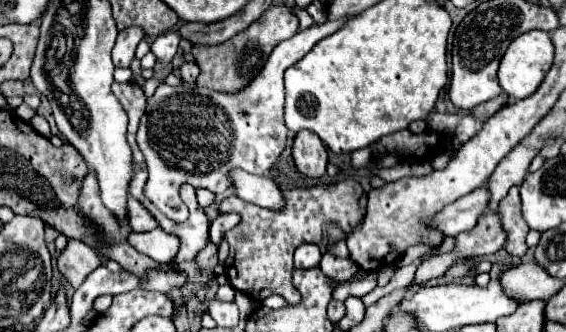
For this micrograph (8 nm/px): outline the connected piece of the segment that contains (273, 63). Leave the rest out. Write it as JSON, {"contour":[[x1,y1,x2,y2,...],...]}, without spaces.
{"contour":[[350,17,312,25,310,29,298,31,292,39,278,43,260,75,236,95,224,95,196,85,170,87,160,83,156,93,148,99,136,137,148,167,144,195,168,219,180,221,178,189,182,183,206,187,212,193,222,193,226,187,230,187,228,171,232,169,264,175,276,163,288,139,288,129,284,125,284,71,300,61,320,39,338,31,348,19]]}

